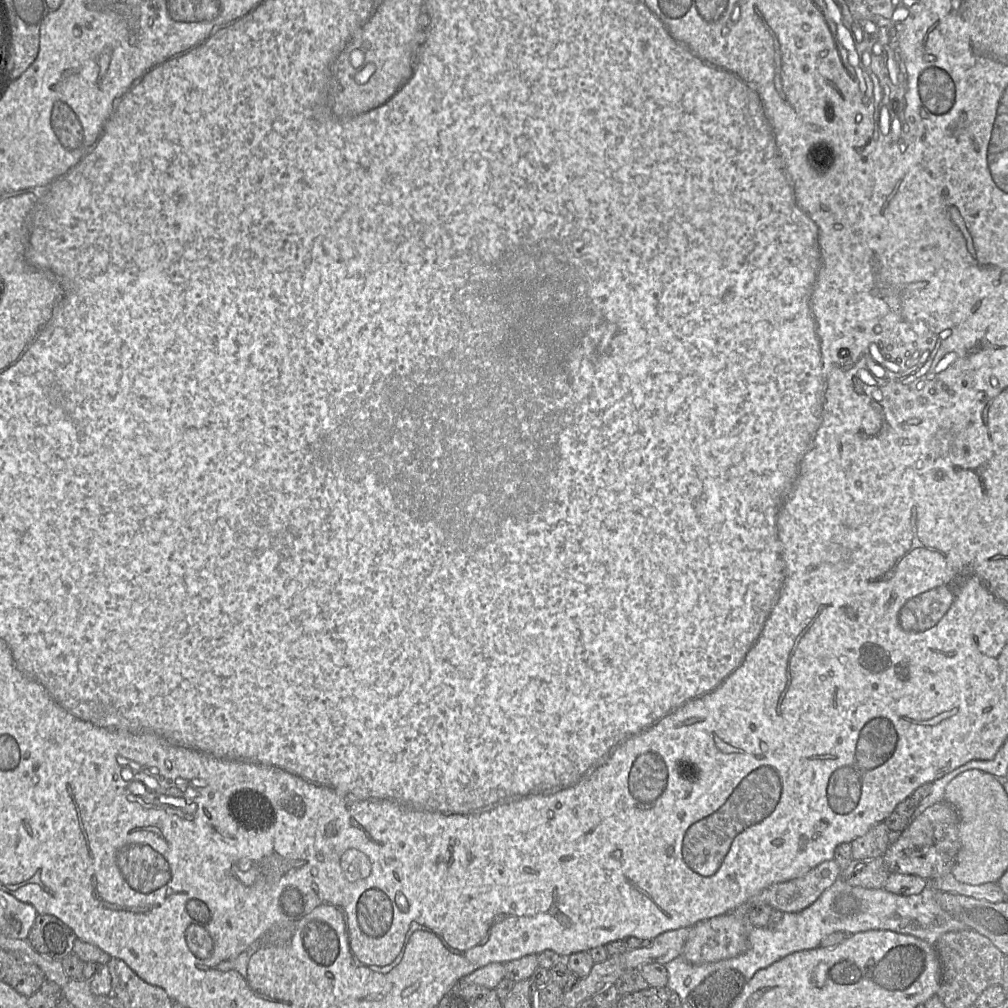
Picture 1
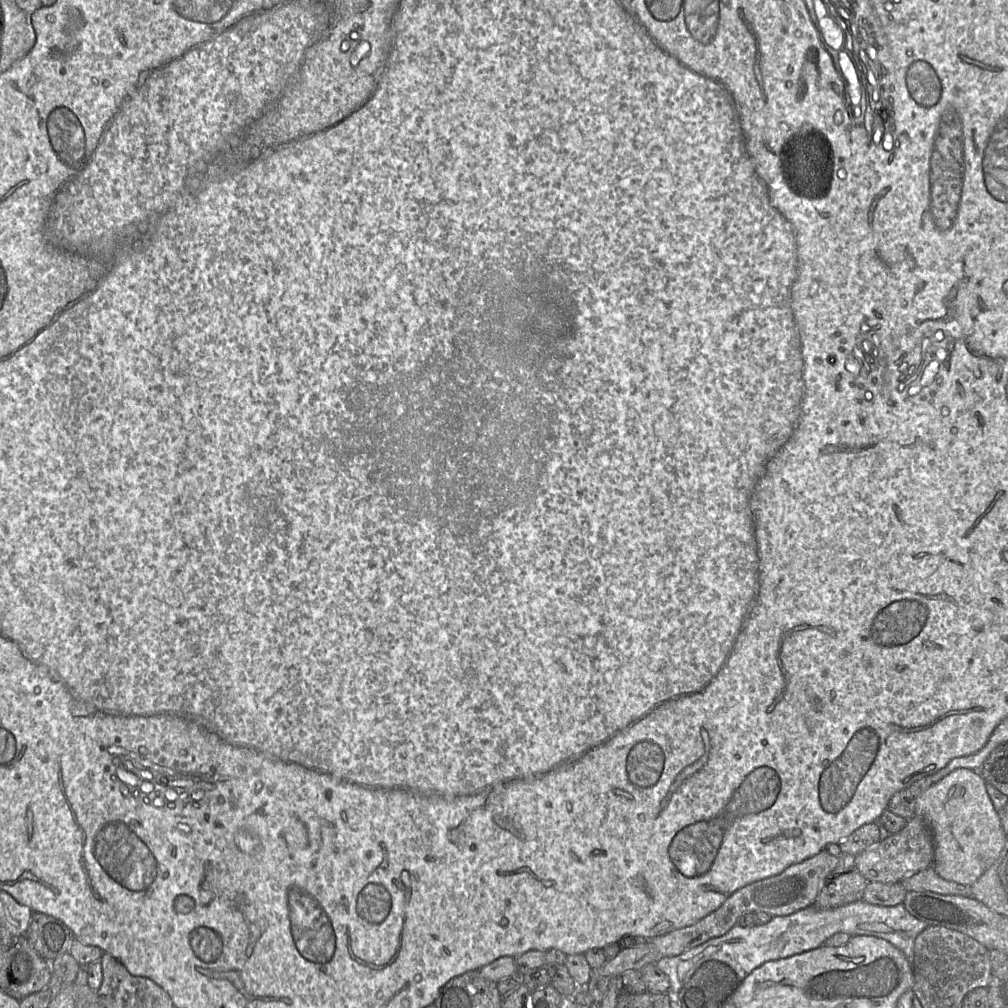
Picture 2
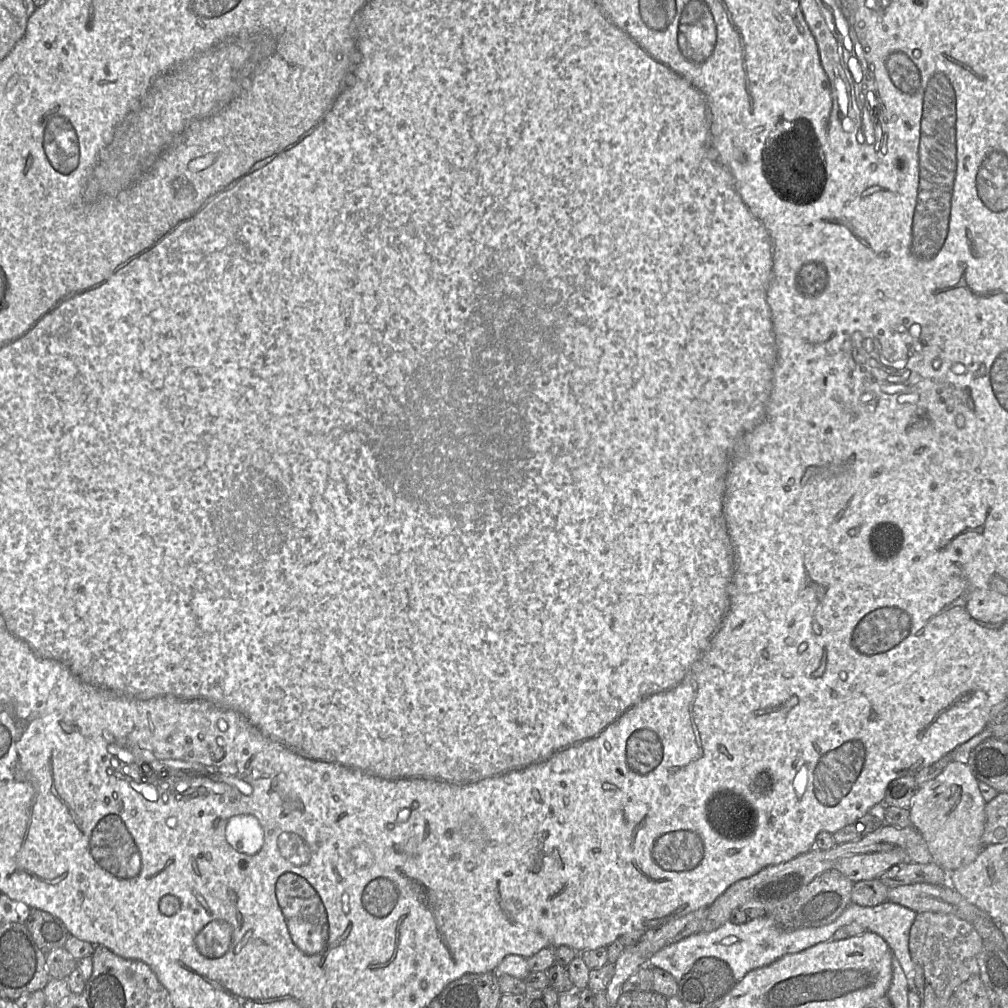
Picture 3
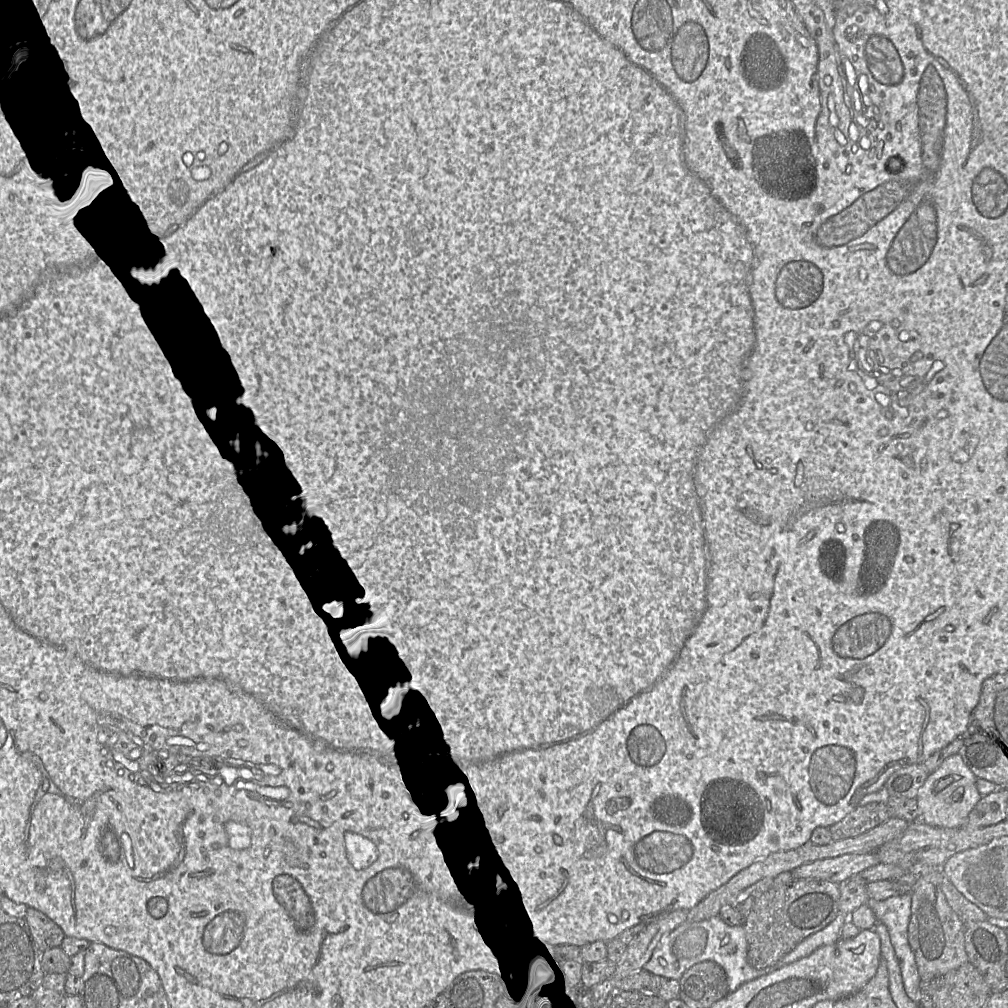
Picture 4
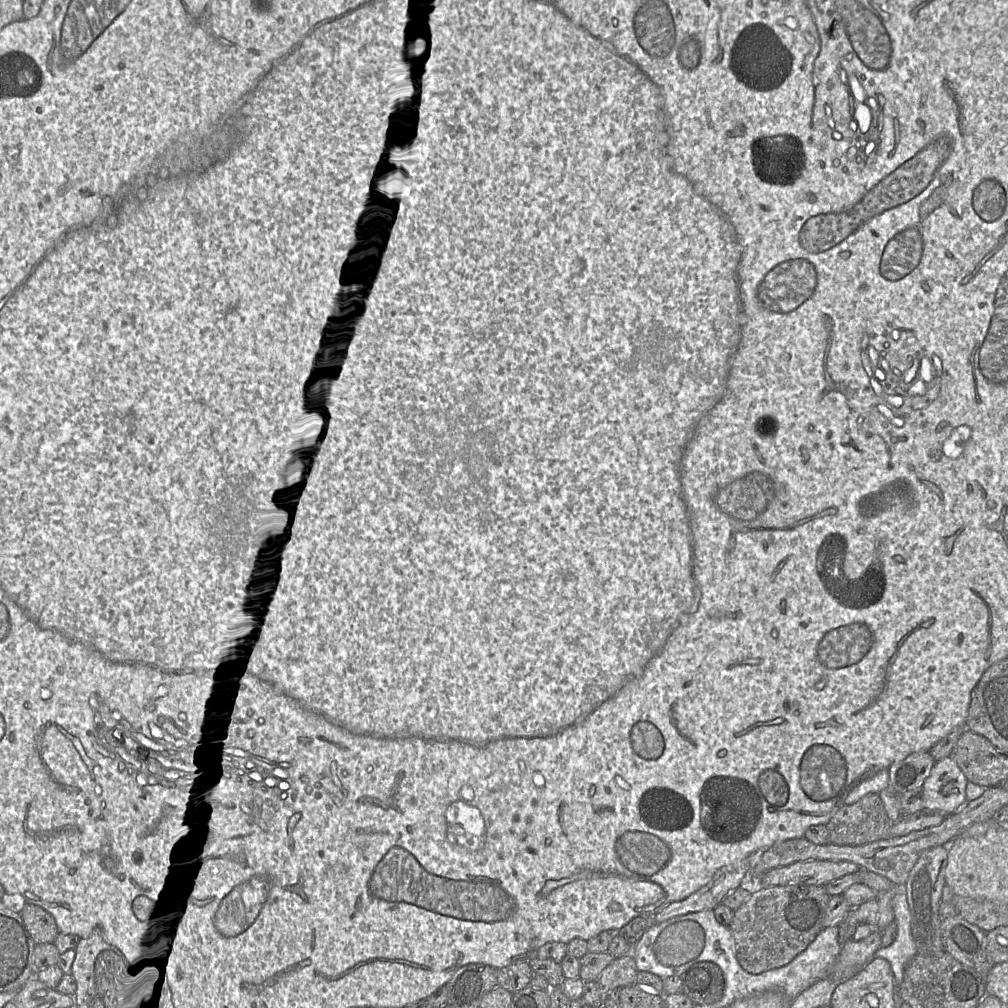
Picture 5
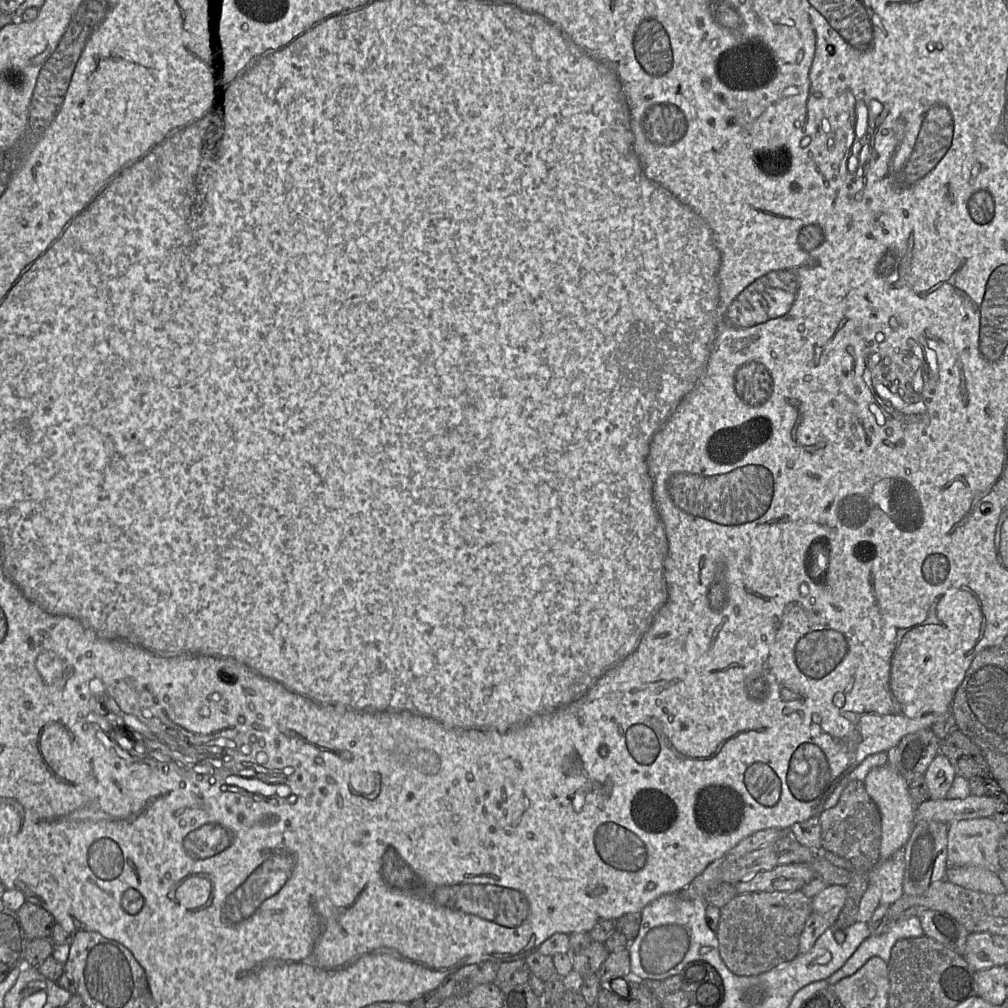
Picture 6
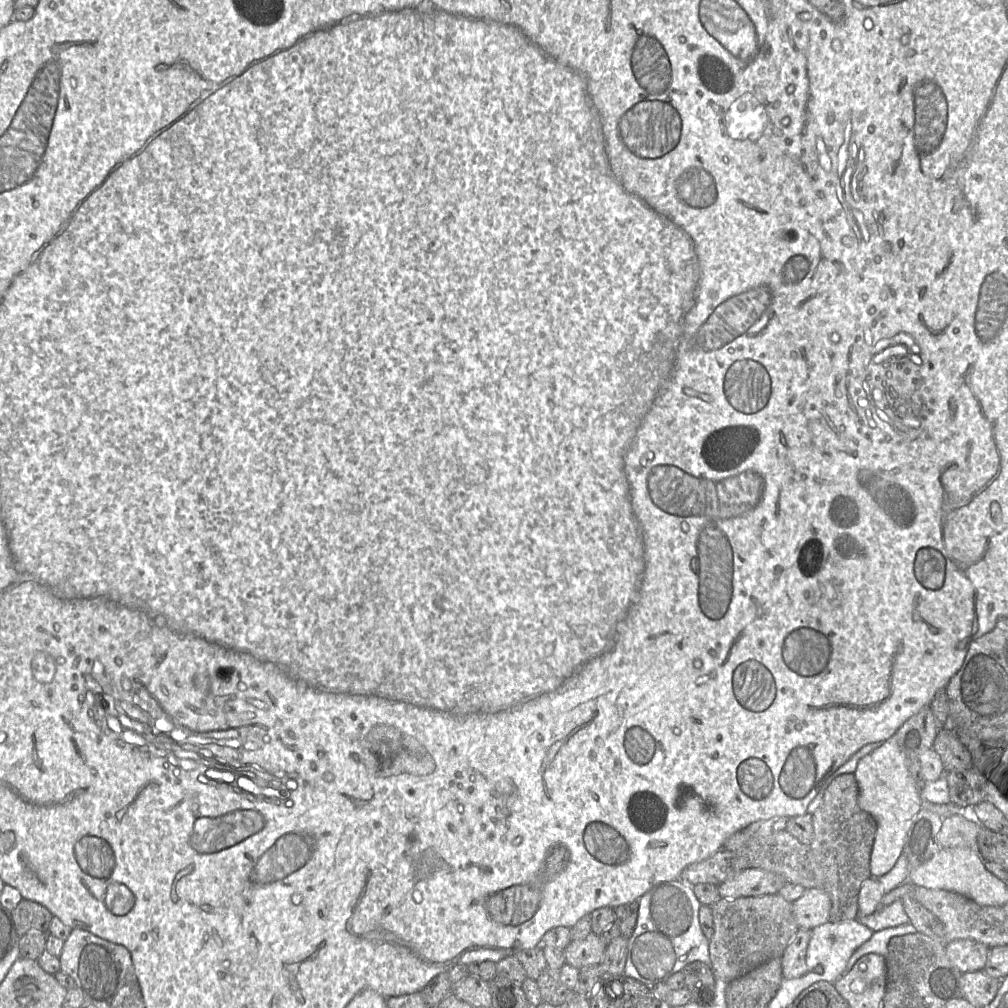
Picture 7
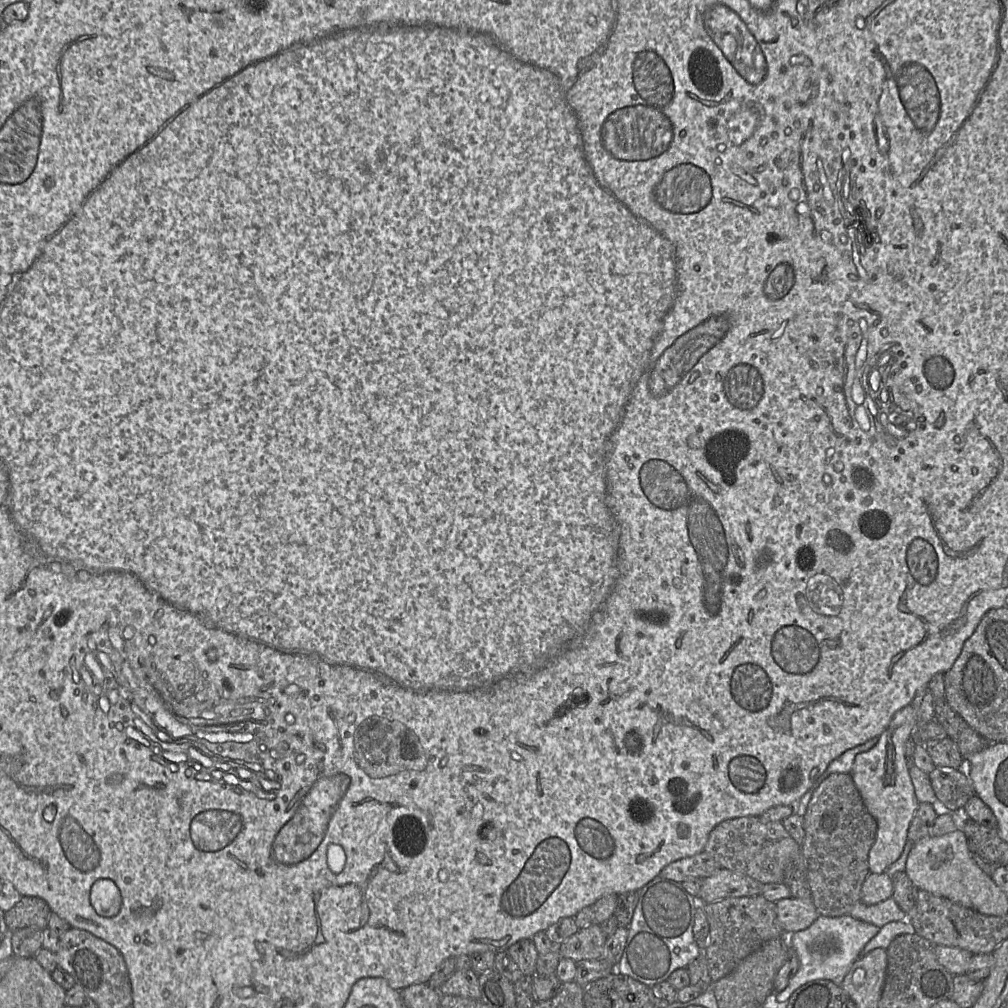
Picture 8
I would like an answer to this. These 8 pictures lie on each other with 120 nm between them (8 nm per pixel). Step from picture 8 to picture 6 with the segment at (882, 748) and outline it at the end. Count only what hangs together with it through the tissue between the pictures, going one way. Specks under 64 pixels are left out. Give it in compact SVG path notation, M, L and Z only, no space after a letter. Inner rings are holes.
M889 765L872 768L863 784L881 815L879 861L885 861L902 848L909 839L915 822L916 806L909 795L909 783Z

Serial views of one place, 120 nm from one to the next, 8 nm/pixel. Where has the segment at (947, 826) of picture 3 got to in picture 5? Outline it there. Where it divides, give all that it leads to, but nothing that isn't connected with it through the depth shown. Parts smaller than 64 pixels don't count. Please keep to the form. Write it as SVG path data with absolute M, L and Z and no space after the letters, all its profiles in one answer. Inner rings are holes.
M952 758L935 762L922 786L924 808L944 815L955 813L968 803L965 794L967 783L966 777Z

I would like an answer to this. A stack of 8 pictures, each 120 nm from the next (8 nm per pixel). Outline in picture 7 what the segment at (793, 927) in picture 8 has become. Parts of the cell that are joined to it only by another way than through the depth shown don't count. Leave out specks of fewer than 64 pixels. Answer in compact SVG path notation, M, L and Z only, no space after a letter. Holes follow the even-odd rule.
M820 888L806 889L802 896L792 902L793 915L799 928L813 928L829 921L831 900Z

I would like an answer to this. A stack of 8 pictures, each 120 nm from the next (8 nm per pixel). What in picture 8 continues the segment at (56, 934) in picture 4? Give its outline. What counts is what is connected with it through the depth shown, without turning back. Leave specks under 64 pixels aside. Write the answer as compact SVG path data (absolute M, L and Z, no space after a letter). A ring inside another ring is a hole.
M22 896L21 900L5 912L8 930L14 932L25 927L44 930L52 910L45 900L36 896Z

